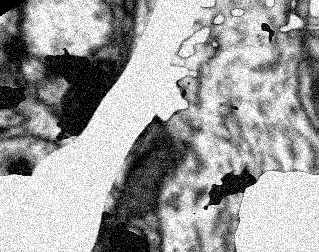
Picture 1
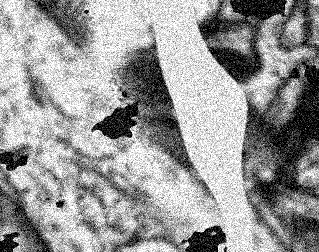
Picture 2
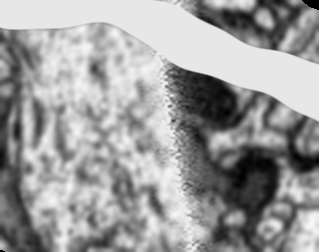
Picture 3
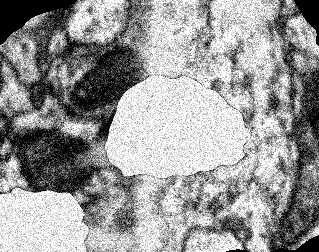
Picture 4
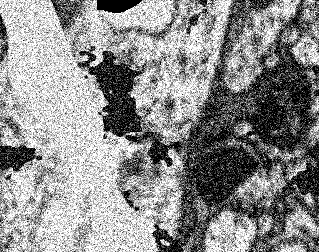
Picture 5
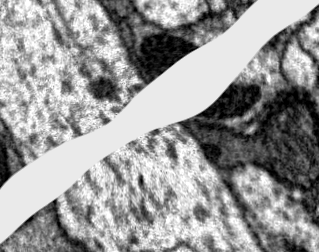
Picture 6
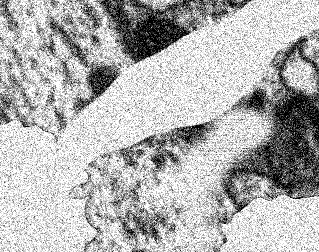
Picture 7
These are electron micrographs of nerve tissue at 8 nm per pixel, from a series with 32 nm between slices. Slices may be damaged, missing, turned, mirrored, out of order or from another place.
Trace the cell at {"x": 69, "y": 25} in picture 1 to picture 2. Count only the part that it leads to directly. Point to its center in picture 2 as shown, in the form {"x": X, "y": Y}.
{"x": 139, "y": 20}

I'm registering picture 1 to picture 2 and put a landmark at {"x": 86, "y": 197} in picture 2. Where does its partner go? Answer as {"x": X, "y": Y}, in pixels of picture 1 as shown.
{"x": 268, "y": 162}

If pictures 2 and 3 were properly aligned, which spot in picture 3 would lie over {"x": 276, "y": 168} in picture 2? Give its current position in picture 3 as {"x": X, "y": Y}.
{"x": 239, "y": 215}

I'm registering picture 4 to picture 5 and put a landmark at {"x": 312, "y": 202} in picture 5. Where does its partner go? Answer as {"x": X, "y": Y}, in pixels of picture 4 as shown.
{"x": 4, "y": 73}

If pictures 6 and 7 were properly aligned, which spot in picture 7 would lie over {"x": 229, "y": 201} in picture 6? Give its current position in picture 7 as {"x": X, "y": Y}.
{"x": 230, "y": 205}

